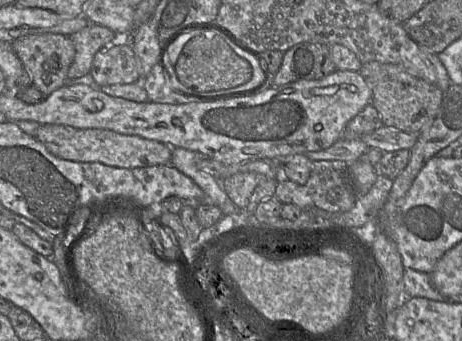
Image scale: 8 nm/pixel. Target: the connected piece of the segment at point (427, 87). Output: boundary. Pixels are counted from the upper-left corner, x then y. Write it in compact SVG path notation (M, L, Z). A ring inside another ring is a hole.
M366 62L359 73L372 90L371 104L380 114L383 125L418 134L435 118L443 96L443 91L437 86L391 63Z

